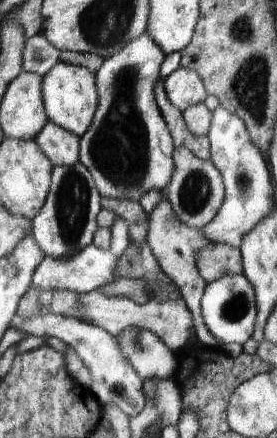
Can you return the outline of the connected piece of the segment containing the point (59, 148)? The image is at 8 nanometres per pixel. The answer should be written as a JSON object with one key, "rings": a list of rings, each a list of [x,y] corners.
{"rings":[[[49,120],[33,140],[55,167],[77,164],[80,161],[80,136],[53,124]]]}

